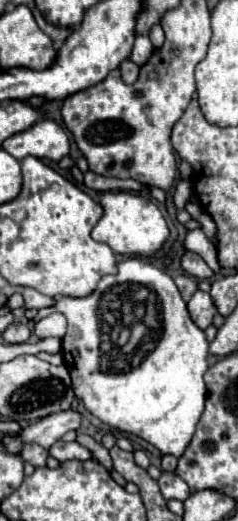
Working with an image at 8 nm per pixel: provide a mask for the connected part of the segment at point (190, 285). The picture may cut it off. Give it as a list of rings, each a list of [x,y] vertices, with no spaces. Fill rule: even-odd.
[[[181,274],[181,276],[177,276],[177,278],[175,278],[175,284],[177,284],[177,288],[179,288],[179,292],[181,292],[183,300],[187,302],[187,300],[195,294],[199,280],[195,280],[195,278],[187,276],[187,274]]]

